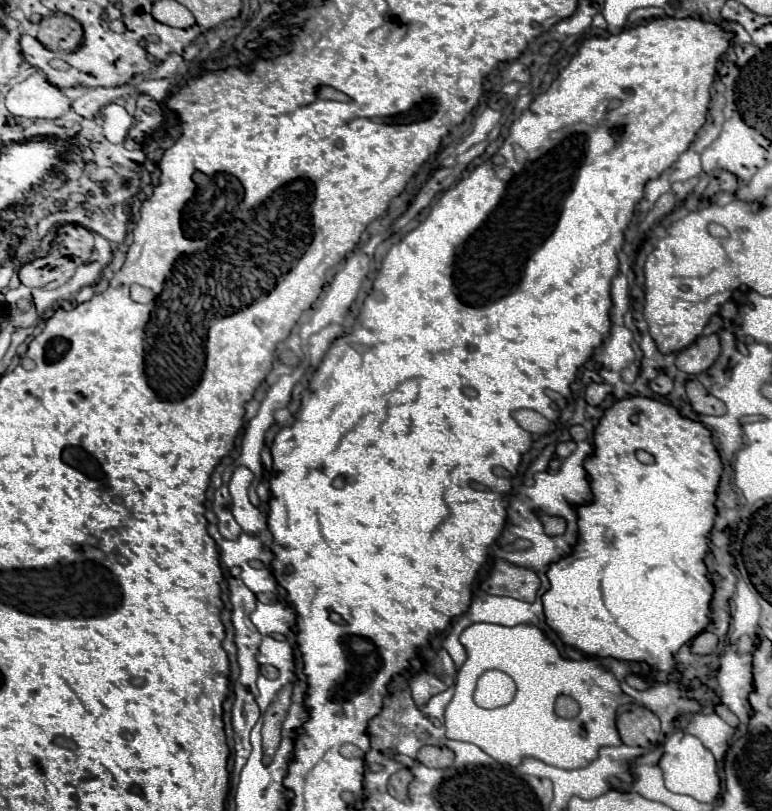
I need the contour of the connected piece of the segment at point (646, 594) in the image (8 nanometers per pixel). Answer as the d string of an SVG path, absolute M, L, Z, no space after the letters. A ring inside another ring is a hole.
M627 397L619 399L613 403L611 409L605 411L601 417L599 425L595 427L595 437L593 437L593 455L585 459L585 471L589 475L589 487L593 493L593 499L585 505L573 505L577 511L577 525L579 525L579 535L577 535L577 545L573 547L569 557L563 557L555 563L549 565L547 569L547 579L549 579L549 589L541 595L543 601L543 611L545 611L545 623L559 635L559 639L573 647L583 651L589 657L613 657L617 661L631 661L631 663L647 663L651 669L665 671L669 681L677 681L681 673L677 671L677 663L673 655L679 651L679 647L691 643L691 639L707 629L711 623L711 599L713 599L713 583L707 577L707 565L705 557L709 553L709 535L715 523L715 499L717 499L717 489L723 473L723 463L719 459L719 453L711 441L711 431L703 427L701 423L695 423L691 419L685 419L679 415L679 411L671 405L665 405L657 399L649 397ZM643 449L655 457L653 465L643 465L637 461L635 453Z

